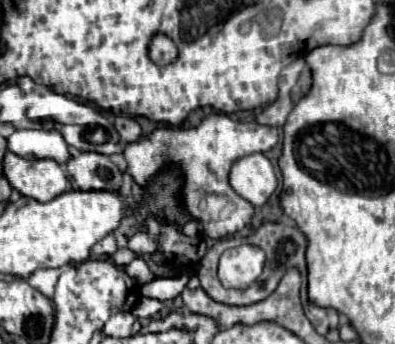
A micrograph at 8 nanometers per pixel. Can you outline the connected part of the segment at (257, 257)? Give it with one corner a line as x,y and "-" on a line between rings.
237,246
223,252
223,266
219,266
219,278
227,288
245,288
253,284
263,270
265,252
257,246

